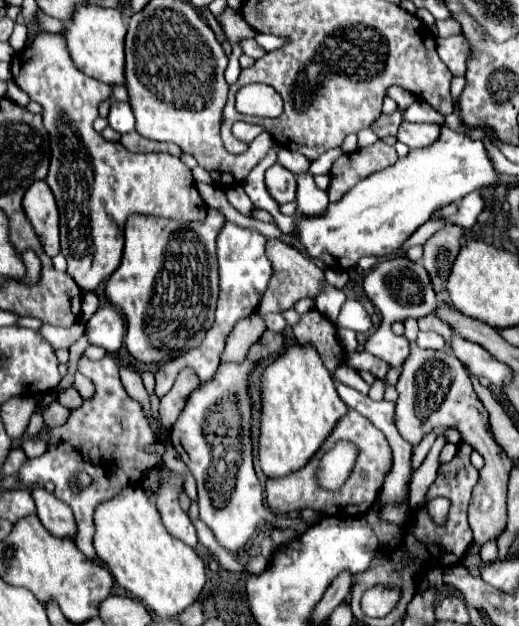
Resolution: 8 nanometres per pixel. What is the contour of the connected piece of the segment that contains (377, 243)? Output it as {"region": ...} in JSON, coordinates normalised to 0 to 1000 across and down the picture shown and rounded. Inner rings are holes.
{"region":[[[850,203],[848,224],[832,236],[813,236],[771,252],[763,265],[748,272],[721,275],[717,281],[694,288],[678,304],[663,310],[655,326],[636,326],[632,339],[617,348],[578,348],[574,351],[574,387],[547,377],[536,361],[509,358],[461,340],[437,319],[432,304],[410,294],[380,291],[378,300],[401,332],[416,332],[466,364],[501,367],[516,380],[539,380],[566,396],[586,396],[597,412],[624,412],[636,403],[644,412],[667,419],[667,428],[682,428],[697,409],[751,409],[767,403],[771,390],[829,345],[879,319],[890,319],[913,304],[933,304],[956,297],[963,278],[952,268],[944,246],[936,243],[929,224],[909,224],[890,211],[875,211]]]}

